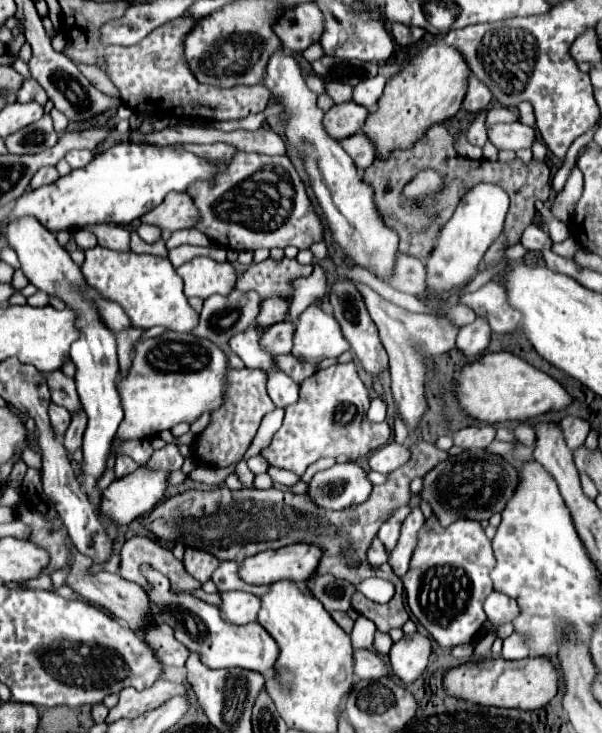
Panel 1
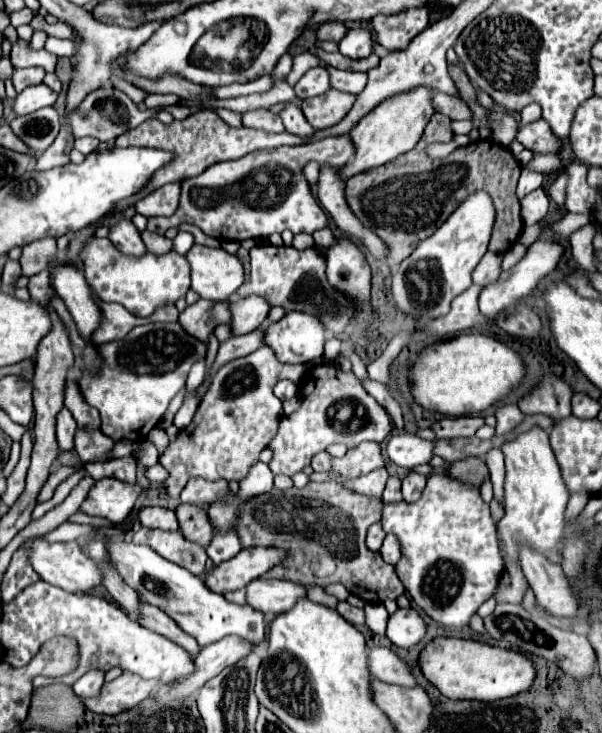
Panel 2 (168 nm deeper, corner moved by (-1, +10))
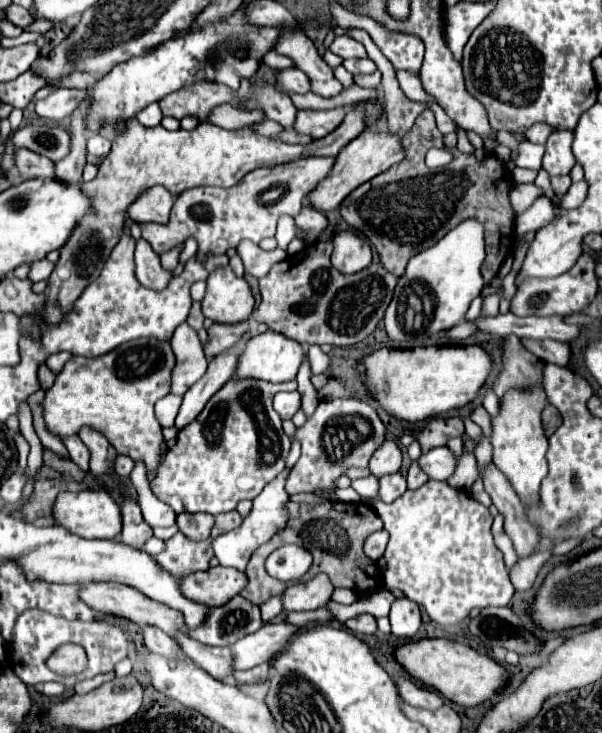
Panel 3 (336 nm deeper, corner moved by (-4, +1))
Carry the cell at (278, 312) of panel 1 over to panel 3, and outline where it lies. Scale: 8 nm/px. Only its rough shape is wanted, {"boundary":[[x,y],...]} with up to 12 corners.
{"boundary":[[249,320],[213,324],[205,344],[207,358],[227,352],[251,330]]}

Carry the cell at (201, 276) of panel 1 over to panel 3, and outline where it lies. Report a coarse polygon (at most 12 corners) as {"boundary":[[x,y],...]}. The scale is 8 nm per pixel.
{"boundary":[[231,266],[207,276],[207,318],[249,318],[255,300]]}

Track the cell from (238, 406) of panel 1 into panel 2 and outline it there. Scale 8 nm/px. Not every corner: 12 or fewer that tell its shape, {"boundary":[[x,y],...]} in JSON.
{"boundary":[[266,347],[220,367],[160,455],[164,491],[242,481],[270,445],[282,379]]}

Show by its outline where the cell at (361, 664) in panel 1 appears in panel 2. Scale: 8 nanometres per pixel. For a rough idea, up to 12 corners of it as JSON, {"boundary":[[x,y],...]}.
{"boundary":[[370,649],[372,677],[416,687],[412,671],[392,649]]}

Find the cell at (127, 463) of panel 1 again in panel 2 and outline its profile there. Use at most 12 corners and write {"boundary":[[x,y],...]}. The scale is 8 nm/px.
{"boundary":[[134,457],[112,459],[110,463],[84,465],[94,479],[116,477],[126,483],[136,481]]}

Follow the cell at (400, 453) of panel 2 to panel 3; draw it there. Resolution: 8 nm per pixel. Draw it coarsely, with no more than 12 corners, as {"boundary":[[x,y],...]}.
{"boundary":[[447,446],[429,450],[417,464],[433,480],[447,480],[457,466]]}

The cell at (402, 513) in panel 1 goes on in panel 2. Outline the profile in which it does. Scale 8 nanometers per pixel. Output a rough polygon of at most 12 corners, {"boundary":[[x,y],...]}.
{"boundary":[[390,477],[382,495],[384,501],[400,501],[400,479]]}

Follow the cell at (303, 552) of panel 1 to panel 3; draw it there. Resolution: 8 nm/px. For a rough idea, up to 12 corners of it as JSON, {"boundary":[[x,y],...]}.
{"boundary":[[215,566],[183,582],[183,594],[223,606],[247,586],[245,572]]}

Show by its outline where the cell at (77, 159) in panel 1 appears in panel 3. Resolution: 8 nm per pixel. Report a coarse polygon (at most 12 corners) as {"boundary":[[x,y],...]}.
{"boundary":[[91,134],[87,152],[103,158],[111,150],[111,142],[99,134]]}

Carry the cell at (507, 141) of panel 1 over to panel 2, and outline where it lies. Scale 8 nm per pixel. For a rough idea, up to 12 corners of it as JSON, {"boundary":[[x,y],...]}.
{"boundary":[[544,119],[518,127],[518,141],[536,155],[564,149]]}

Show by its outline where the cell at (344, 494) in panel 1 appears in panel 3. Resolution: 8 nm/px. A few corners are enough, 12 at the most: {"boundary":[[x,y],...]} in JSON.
{"boundary":[[391,440],[369,460],[377,478],[401,468],[401,450]]}

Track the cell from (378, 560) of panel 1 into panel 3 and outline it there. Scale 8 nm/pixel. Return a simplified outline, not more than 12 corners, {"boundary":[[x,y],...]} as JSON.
{"boundary":[[387,530],[371,534],[365,542],[365,554],[379,560],[387,548]]}

